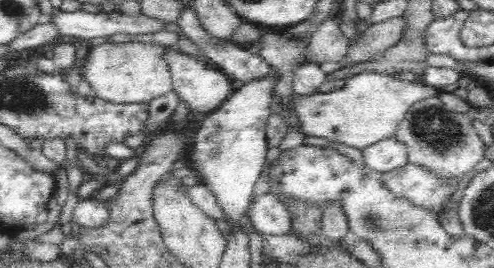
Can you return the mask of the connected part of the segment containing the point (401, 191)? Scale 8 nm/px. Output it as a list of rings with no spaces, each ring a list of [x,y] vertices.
[[[407,163],[399,169],[393,169],[389,173],[376,173],[379,180],[385,184],[385,188],[393,192],[393,196],[407,198],[415,204],[415,206],[423,206],[429,210],[439,213],[447,199],[450,199],[455,191],[460,179],[449,179],[449,181],[441,181],[434,176],[428,169]]]

